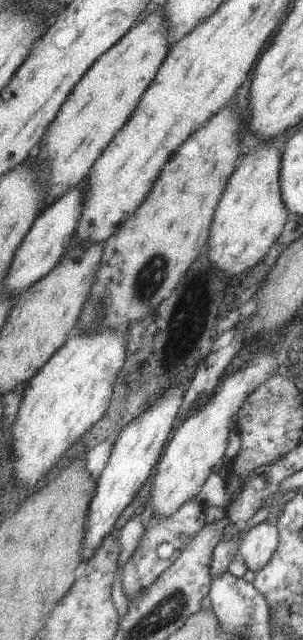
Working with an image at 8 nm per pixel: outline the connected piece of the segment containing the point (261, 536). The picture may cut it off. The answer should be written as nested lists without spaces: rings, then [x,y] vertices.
[[[264,522],[256,524],[246,533],[242,533],[238,553],[242,556],[246,569],[254,574],[260,571],[270,561],[277,543],[277,529]]]

